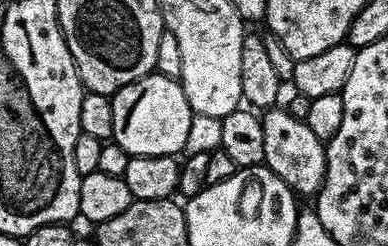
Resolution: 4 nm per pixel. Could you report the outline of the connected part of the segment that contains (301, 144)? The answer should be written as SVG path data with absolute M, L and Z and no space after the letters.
M287 108L278 109L265 109L260 118L264 149L263 165L269 166L297 195L315 196L324 184L325 143L320 142L318 136L314 136L314 132L310 132L305 119L296 118Z

